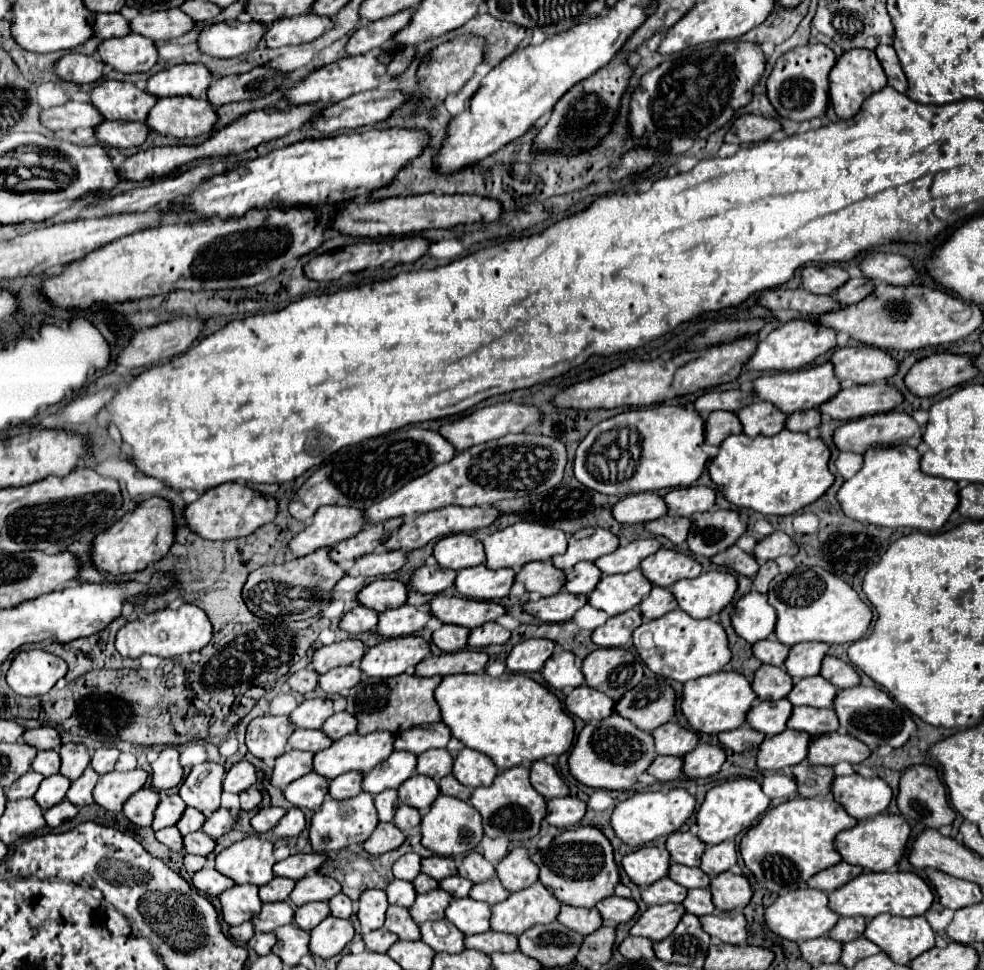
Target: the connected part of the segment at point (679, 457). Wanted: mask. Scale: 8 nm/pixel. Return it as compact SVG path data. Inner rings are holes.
M655 404L621 412L595 424L581 440L573 474L581 484L609 496L691 486L707 464L707 454L701 450L703 428L703 418L683 406Z

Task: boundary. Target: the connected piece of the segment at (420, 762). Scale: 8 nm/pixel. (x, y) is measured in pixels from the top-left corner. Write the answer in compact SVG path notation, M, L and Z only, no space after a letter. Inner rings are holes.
M427 750L425 754L417 756L417 774L429 776L435 782L439 782L443 776L447 776L453 768L453 758L447 750Z

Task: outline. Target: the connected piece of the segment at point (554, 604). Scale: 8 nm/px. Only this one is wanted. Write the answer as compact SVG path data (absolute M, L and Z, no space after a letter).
M561 590L555 596L541 598L537 602L525 602L523 612L543 620L543 622L565 622L571 620L573 614L587 604L587 596L573 596Z

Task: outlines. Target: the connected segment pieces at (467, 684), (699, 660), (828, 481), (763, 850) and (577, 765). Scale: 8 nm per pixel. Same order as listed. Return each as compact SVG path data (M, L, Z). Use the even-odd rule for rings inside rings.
M505 672L499 678L487 674L445 676L435 690L441 708L441 722L449 726L451 736L467 748L483 752L499 770L513 766L529 767L549 754L561 756L573 744L575 724L561 708L561 702L545 686L523 674Z
M673 610L663 618L643 622L633 632L633 644L651 672L681 684L719 672L731 660L731 650L727 646L727 634L723 626L713 618L689 618L689 614L681 614L681 610Z
M789 430L761 438L737 434L719 444L719 452L709 464L709 476L715 486L723 488L727 502L763 516L789 516L815 502L833 484L827 462L829 448L821 438L811 440L809 434Z
M795 798L767 810L743 836L739 850L757 882L771 892L785 894L805 886L813 874L841 862L841 856L833 848L833 840L839 832L855 826L855 822L857 820L835 804L833 798Z
M611 714L601 722L585 724L577 736L567 764L569 774L585 786L599 790L629 790L637 782L637 776L649 768L655 756L653 736L649 732L639 730L619 714Z

